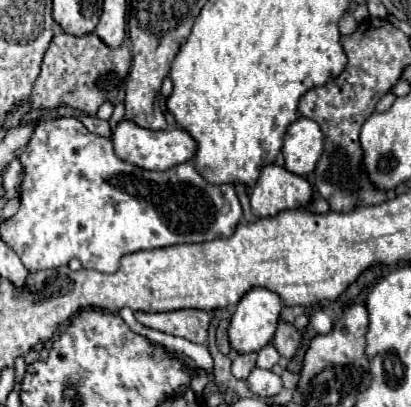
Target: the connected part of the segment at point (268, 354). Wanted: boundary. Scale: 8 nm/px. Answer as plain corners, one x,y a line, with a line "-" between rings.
270,343
268,347
264,347
264,349
260,349
258,351
258,363
256,363
256,367
260,367
260,369
270,369
274,363
278,363
280,361
280,355
276,353
276,349
274,349
274,345

